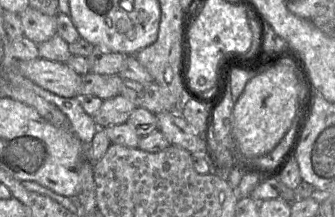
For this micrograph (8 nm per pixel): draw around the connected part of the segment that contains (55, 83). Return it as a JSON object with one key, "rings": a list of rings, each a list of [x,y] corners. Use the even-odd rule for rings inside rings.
{"rings":[[[36,58],[18,61],[18,69],[25,78],[60,97],[79,96],[83,76],[66,63]]]}

